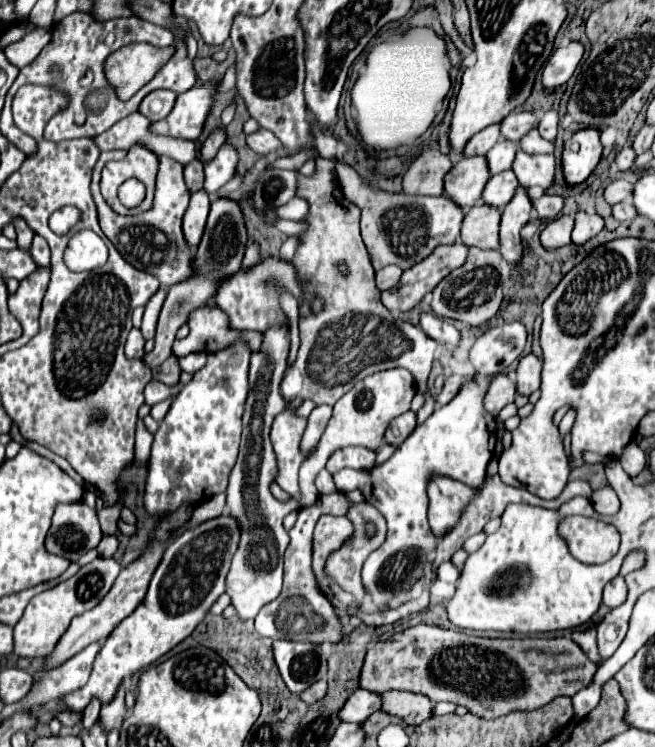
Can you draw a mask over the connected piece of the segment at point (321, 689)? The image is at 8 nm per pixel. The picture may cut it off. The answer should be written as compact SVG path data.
M318 680L316 684L312 684L308 690L304 690L304 694L300 696L306 704L314 704L318 700L322 700L326 696L326 680Z

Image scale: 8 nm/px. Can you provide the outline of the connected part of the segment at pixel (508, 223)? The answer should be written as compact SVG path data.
M518 188L514 198L508 202L508 206L502 212L502 222L500 222L500 252L504 260L510 266L520 266L522 262L522 238L520 238L520 228L530 220L532 204L524 188Z

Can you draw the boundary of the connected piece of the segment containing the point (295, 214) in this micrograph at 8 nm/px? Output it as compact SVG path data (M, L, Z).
M294 198L286 206L278 208L276 214L286 220L302 220L308 214L308 202L304 198Z

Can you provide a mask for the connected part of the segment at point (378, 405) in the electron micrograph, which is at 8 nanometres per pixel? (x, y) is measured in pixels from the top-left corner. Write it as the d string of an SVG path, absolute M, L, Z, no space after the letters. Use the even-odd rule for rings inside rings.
M392 368L384 372L376 372L372 376L366 376L354 388L338 402L334 404L332 418L324 430L318 446L313 454L310 454L302 466L300 466L300 494L298 494L298 508L312 506L319 498L316 490L315 479L319 472L325 468L327 460L344 446L364 446L370 450L378 450L378 446L384 440L384 432L392 418L404 414L410 410L410 402L416 394L416 382L414 376L404 368Z

